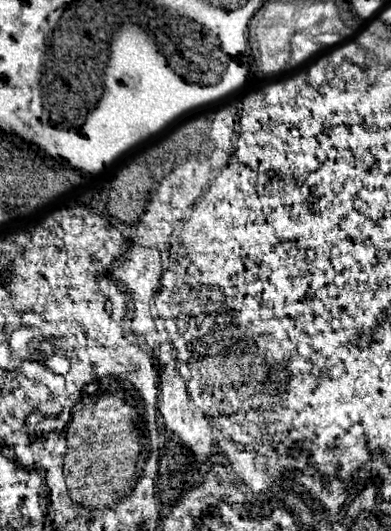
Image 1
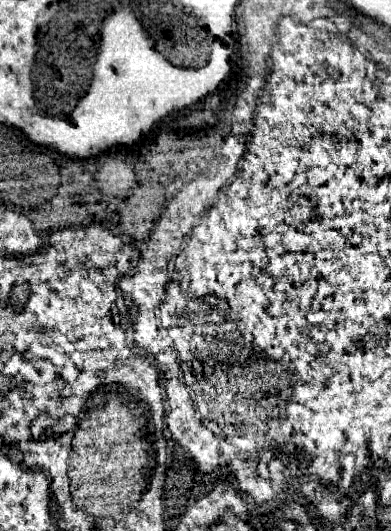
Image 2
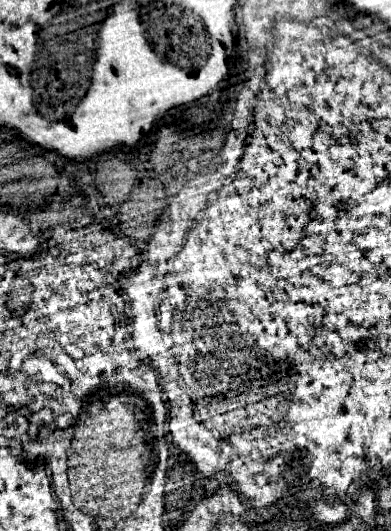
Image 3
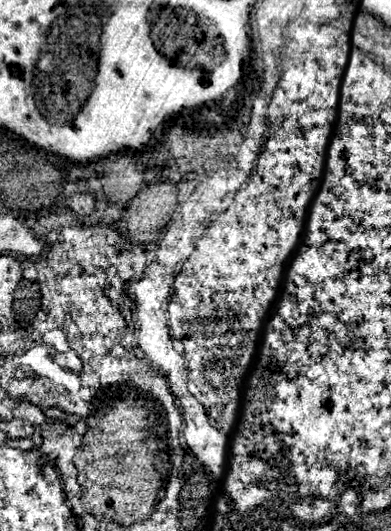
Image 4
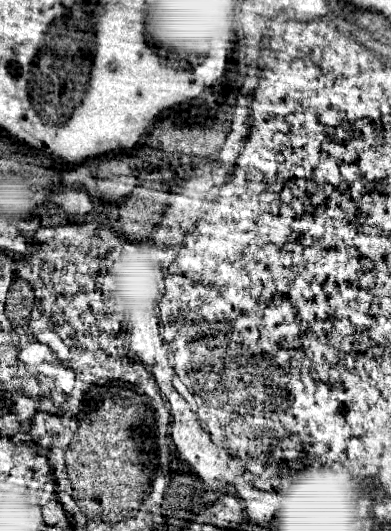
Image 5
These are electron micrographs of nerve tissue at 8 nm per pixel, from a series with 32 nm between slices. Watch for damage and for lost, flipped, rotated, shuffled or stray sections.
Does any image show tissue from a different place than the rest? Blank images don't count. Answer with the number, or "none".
none

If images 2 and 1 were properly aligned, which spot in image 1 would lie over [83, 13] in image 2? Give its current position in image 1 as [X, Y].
[90, 23]

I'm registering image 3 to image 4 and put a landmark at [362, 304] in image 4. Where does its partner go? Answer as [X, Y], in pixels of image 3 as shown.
[374, 307]

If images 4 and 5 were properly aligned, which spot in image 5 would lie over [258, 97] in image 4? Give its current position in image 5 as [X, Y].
[242, 93]

